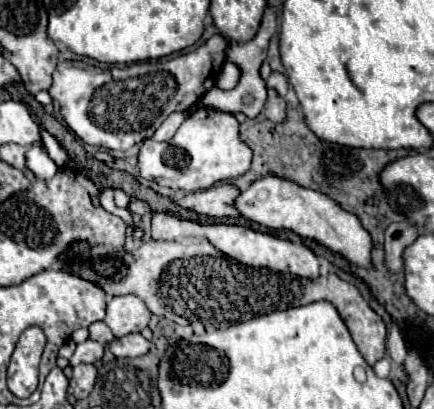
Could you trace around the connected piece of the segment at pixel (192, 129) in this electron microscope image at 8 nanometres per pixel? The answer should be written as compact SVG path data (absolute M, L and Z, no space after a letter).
M208 107L192 113L166 143L146 139L138 155L138 171L144 179L156 181L162 187L182 189L186 193L202 191L218 181L230 181L244 175L250 167L252 151L238 137L238 121L232 113L214 111Z

